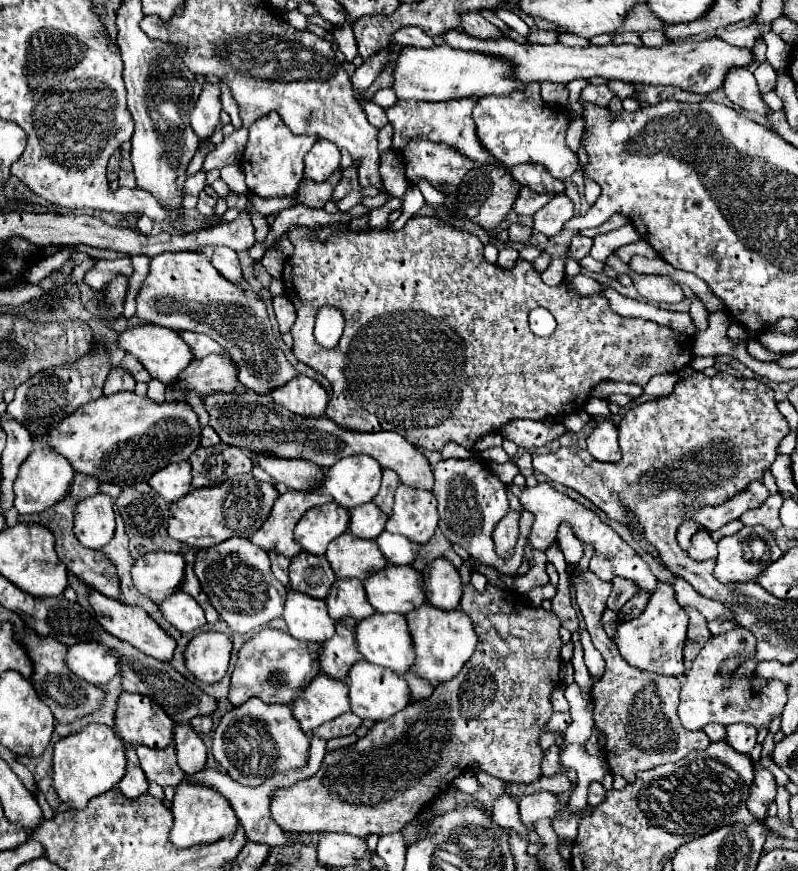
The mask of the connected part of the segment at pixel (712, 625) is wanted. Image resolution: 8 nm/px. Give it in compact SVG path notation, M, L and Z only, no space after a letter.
M717 618L715 622L709 622L709 630L711 630L713 636L723 634L723 632L729 632L729 630L735 628L735 626L737 626L735 622L729 622L729 620L725 620L725 618Z

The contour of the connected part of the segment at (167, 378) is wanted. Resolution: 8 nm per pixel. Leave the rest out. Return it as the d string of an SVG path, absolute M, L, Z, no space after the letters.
M131 324L127 330L123 330L117 338L117 346L121 350L125 350L127 354L137 356L137 360L143 364L143 368L151 374L151 378L161 380L163 384L171 384L177 380L177 376L181 374L183 368L187 368L187 364L193 360L191 350L187 348L187 344L179 338L179 334L175 330L169 330L165 326L157 326L157 324Z

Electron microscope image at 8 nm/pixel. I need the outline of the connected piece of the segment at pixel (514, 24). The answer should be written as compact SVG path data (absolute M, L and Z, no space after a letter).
M495 10L497 12L497 16L499 18L503 18L503 22L509 26L509 28L513 28L517 34L521 34L521 36L529 36L529 26L517 16L517 14L513 14L513 12L509 12L509 10Z

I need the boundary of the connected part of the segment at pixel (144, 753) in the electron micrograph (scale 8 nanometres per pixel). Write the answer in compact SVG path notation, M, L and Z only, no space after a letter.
M173 744L163 748L163 750L137 746L135 752L139 756L141 770L145 772L149 782L155 782L159 786L177 786L183 780L185 774L177 766L175 746Z

